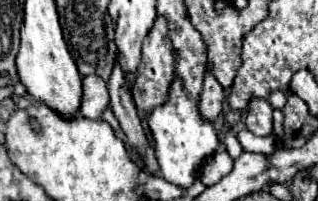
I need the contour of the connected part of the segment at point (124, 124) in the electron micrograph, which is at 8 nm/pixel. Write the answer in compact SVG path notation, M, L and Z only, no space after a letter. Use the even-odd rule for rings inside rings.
M116 59L116 65L114 65L114 71L110 75L110 81L108 81L108 93L110 93L110 109L114 111L122 131L126 133L128 141L138 147L146 157L144 163L148 167L148 171L152 173L158 173L158 165L156 165L156 159L154 159L154 153L144 137L144 127L142 127L142 121L138 119L138 111L136 111L136 105L132 101L132 95L128 91L128 85L126 85L126 71L122 69L122 63L120 59Z

